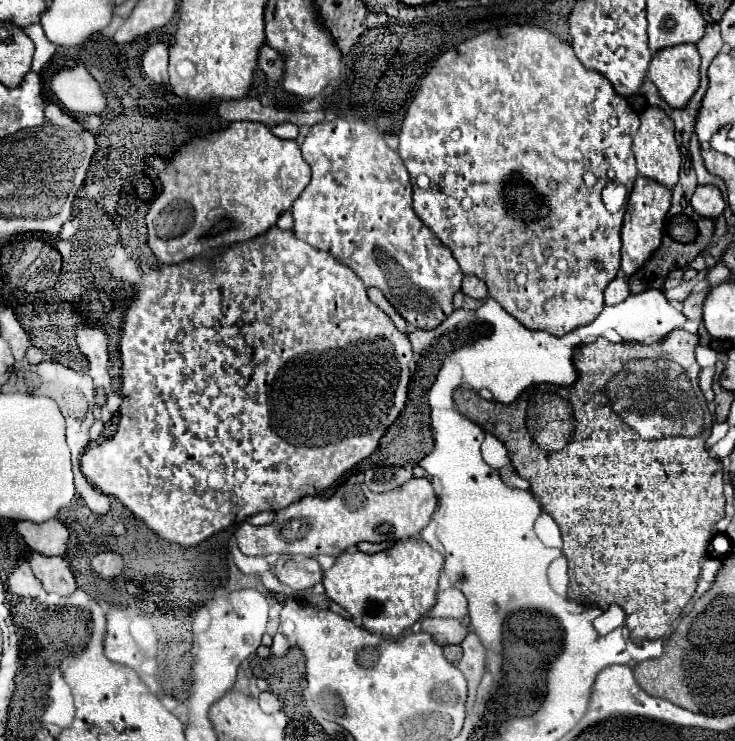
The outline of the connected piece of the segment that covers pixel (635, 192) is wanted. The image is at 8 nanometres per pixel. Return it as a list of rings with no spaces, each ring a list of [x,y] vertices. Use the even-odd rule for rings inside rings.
[[[644,176],[636,178],[634,188],[628,196],[626,204],[628,212],[624,214],[624,224],[622,224],[622,270],[626,272],[626,276],[632,276],[660,246],[666,212],[670,210],[670,194],[672,192],[660,186],[658,182],[652,182]]]

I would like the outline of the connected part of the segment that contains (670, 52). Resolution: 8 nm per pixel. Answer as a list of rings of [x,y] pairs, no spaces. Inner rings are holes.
[[[694,44],[654,52],[648,78],[672,108],[684,108],[700,82],[700,54]]]

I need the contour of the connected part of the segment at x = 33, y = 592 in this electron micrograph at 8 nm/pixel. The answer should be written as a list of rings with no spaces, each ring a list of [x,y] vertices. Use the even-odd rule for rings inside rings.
[[[28,562],[20,564],[14,572],[12,572],[12,580],[8,576],[8,588],[12,586],[12,592],[18,596],[26,596],[26,598],[34,598],[40,594],[42,584],[40,580],[34,576],[32,568]]]

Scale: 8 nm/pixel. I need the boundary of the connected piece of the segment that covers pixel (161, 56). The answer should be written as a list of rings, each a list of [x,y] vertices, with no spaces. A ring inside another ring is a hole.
[[[154,44],[146,50],[142,58],[144,74],[156,84],[168,84],[169,51],[164,44]]]

